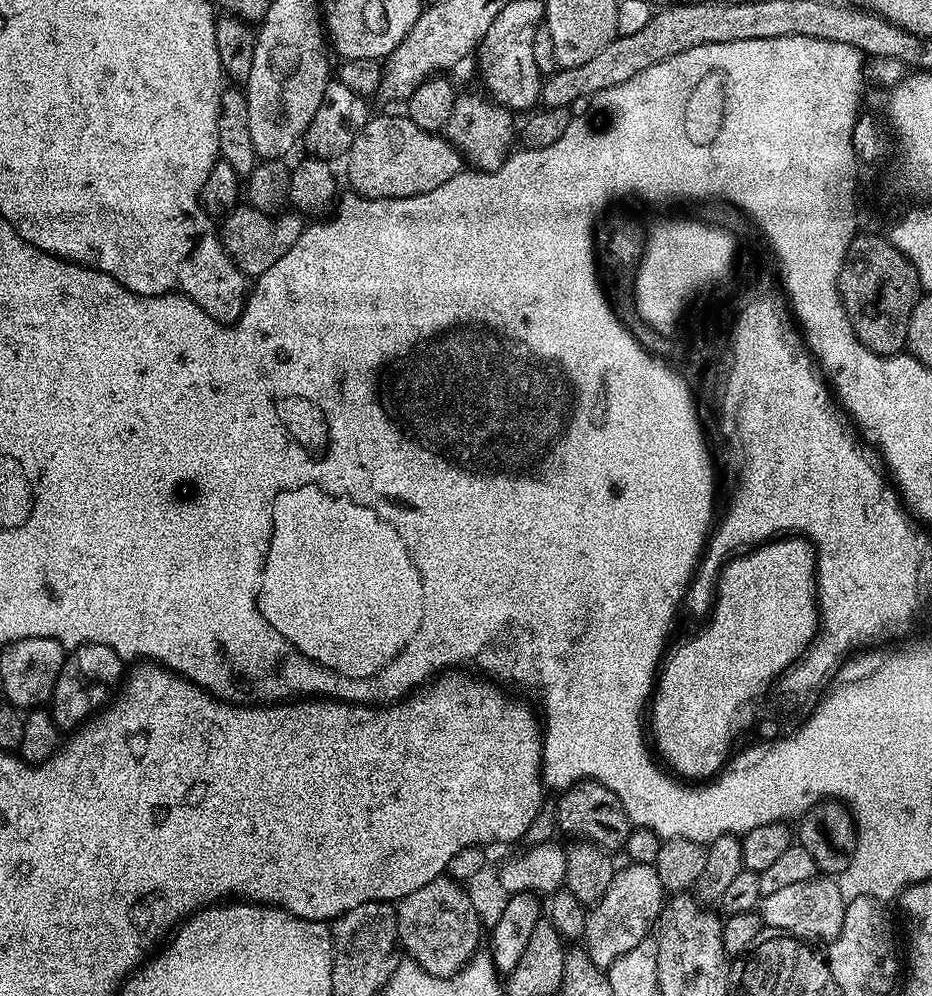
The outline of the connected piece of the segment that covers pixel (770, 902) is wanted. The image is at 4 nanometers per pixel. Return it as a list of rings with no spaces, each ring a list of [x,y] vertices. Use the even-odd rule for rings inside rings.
[[[817,874],[812,880],[791,884],[763,897],[758,915],[765,929],[797,938],[819,938],[828,942],[839,936],[842,930],[845,907],[846,901],[840,892],[839,883],[827,875]]]

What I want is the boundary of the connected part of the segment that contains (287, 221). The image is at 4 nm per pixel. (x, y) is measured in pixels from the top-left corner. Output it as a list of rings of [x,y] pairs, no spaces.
[[[238,206],[223,217],[218,231],[224,248],[245,277],[260,278],[266,270],[270,270],[270,266],[274,266],[274,262],[278,262],[278,258],[282,258],[282,254],[286,254],[286,250],[290,250],[290,246],[298,242],[305,227],[305,217],[295,210],[273,214],[251,206]]]

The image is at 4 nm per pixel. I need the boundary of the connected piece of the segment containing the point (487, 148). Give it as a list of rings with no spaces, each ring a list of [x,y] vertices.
[[[479,91],[468,92],[457,95],[454,102],[454,110],[450,110],[450,122],[443,128],[443,135],[452,143],[457,152],[465,161],[468,160],[473,164],[473,169],[479,170],[484,174],[491,174],[498,166],[502,166],[504,161],[508,159],[510,153],[513,151],[512,139],[517,139],[518,124],[512,121],[513,113],[505,108],[503,104],[496,103],[495,100],[489,98],[487,95],[481,94]]]

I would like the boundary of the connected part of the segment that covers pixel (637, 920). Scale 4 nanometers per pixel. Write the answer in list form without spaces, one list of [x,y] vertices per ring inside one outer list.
[[[631,863],[626,865],[627,867],[622,869],[622,867],[615,873],[615,876],[606,892],[602,897],[600,898],[597,903],[595,903],[585,915],[585,922],[584,922],[584,943],[586,942],[586,952],[588,956],[590,957],[591,961],[595,963],[595,965],[604,970],[607,969],[609,965],[611,965],[614,961],[618,959],[622,954],[626,954],[626,951],[632,950],[635,948],[635,946],[638,946],[639,942],[642,942],[646,940],[651,935],[651,928],[653,931],[653,928],[657,925],[657,922],[659,921],[660,913],[662,913],[664,909],[664,903],[666,900],[666,893],[664,891],[663,886],[661,886],[661,880],[658,878],[657,870],[655,865],[651,864],[635,864]]]

